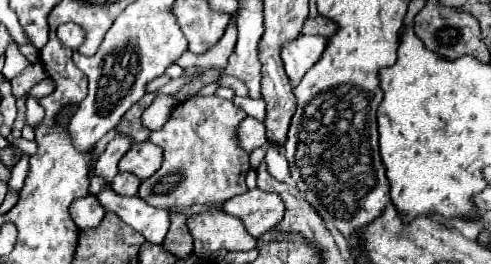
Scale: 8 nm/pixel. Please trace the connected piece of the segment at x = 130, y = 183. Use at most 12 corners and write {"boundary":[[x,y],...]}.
{"boundary":[[118,172],[112,190],[120,196],[134,196],[140,178],[128,172]]}

